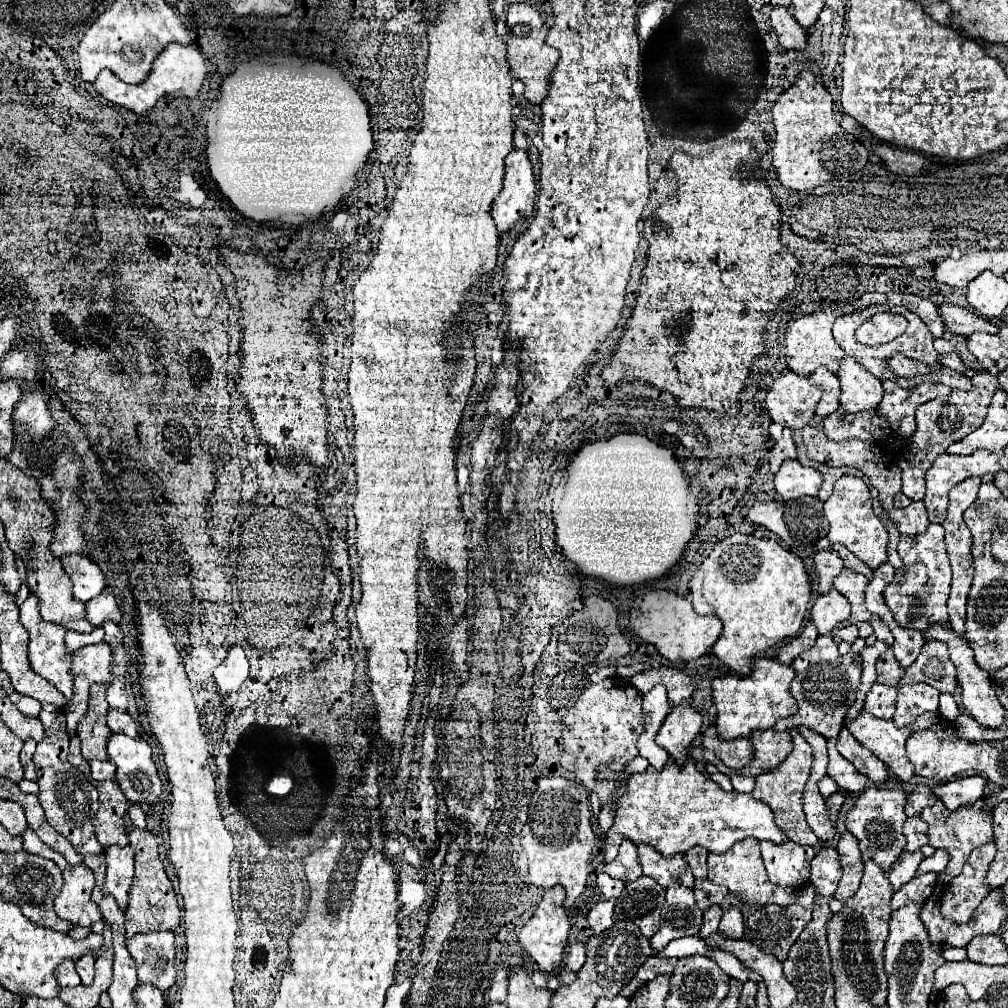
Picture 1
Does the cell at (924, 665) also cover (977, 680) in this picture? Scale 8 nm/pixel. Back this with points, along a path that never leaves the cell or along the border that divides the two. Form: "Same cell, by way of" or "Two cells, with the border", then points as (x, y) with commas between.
Two cells, with the border (928, 640), (940, 640), (947, 645), (950, 659), (952, 660), (952, 663), (954, 663), (954, 665), (956, 666), (958, 685)

